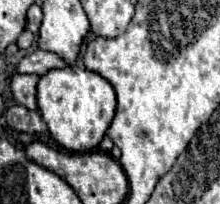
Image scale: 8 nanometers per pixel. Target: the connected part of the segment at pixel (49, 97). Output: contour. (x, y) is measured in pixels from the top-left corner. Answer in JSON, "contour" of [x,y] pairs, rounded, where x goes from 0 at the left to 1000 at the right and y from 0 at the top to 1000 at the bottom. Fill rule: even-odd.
{"contour":[[[291,324],[273,343],[227,343],[182,373],[173,539],[236,676],[282,725],[327,745],[400,745],[445,725],[518,578],[527,451],[509,412],[445,353],[391,343],[373,324]]]}

